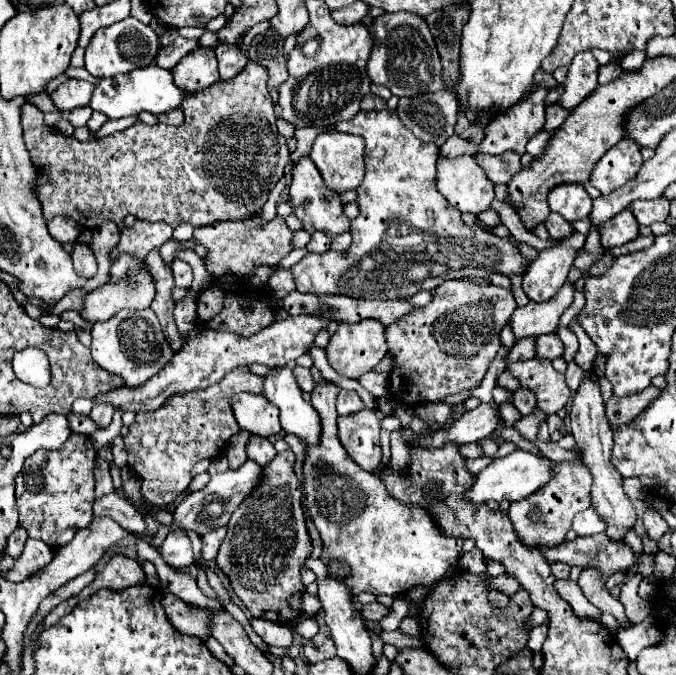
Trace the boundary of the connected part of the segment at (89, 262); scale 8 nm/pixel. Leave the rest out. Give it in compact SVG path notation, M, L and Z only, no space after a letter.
M77 246L71 258L73 258L75 272L79 276L83 276L85 280L91 280L97 274L97 262L95 262L95 256L89 246Z

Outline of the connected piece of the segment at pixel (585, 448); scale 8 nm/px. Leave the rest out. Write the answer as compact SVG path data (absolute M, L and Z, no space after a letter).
M593 370L585 372L585 378L581 386L577 388L571 404L571 434L575 436L577 448L583 452L583 462L593 474L593 488L591 488L591 498L593 498L593 508L607 520L607 536L613 540L623 540L625 530L633 528L635 524L635 510L631 506L631 500L621 488L621 474L613 468L611 464L611 448L613 448L613 430L607 424L605 416L605 406L601 398L599 384L593 378Z

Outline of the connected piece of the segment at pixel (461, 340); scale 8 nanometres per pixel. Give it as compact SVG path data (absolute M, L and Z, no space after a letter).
M449 280L435 288L431 304L415 308L387 326L387 344L393 356L389 396L399 404L413 406L417 402L443 402L449 394L477 388L501 346L499 332L507 326L515 308L513 292L497 286Z

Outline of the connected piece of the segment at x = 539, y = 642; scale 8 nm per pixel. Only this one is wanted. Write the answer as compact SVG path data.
M541 624L539 628L533 628L533 630L531 630L531 634L529 634L527 648L529 648L531 652L539 652L539 650L541 650L541 646L543 646L543 642L545 642L547 632L548 626L546 624Z

